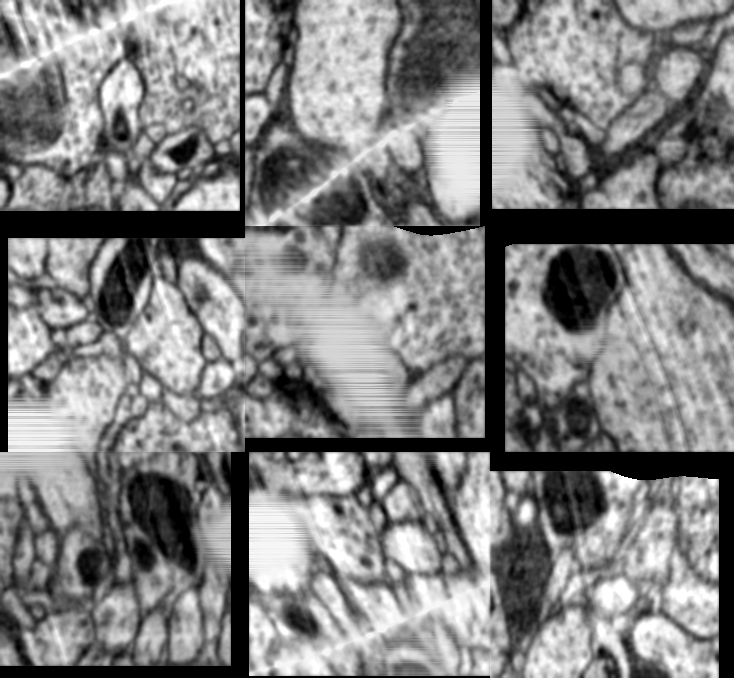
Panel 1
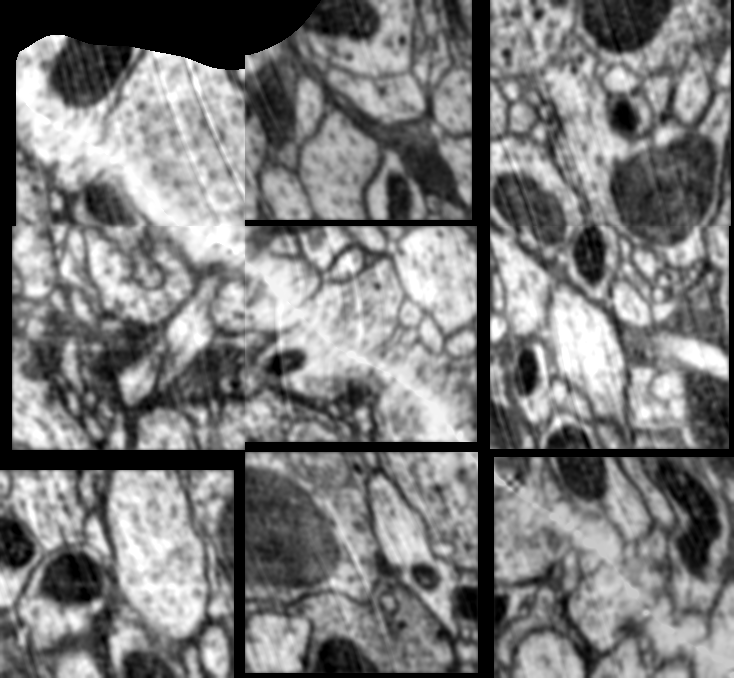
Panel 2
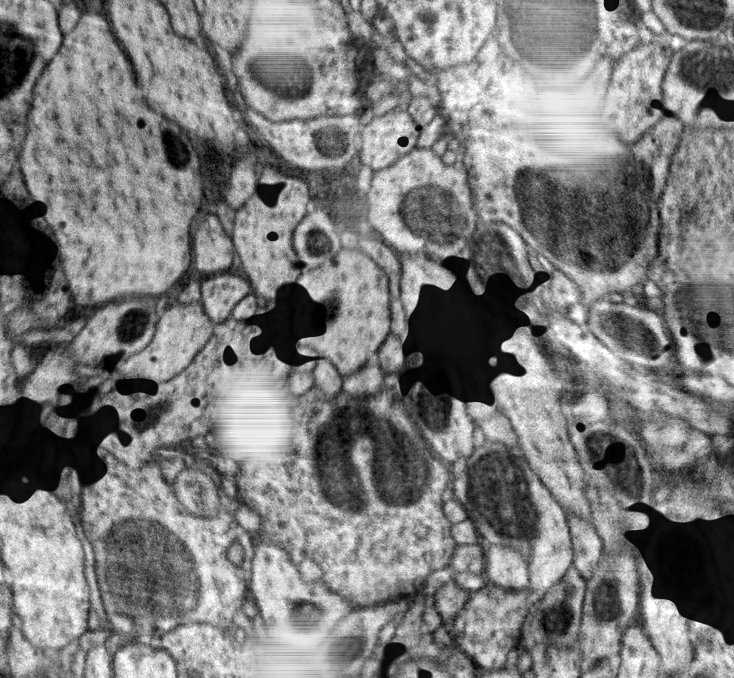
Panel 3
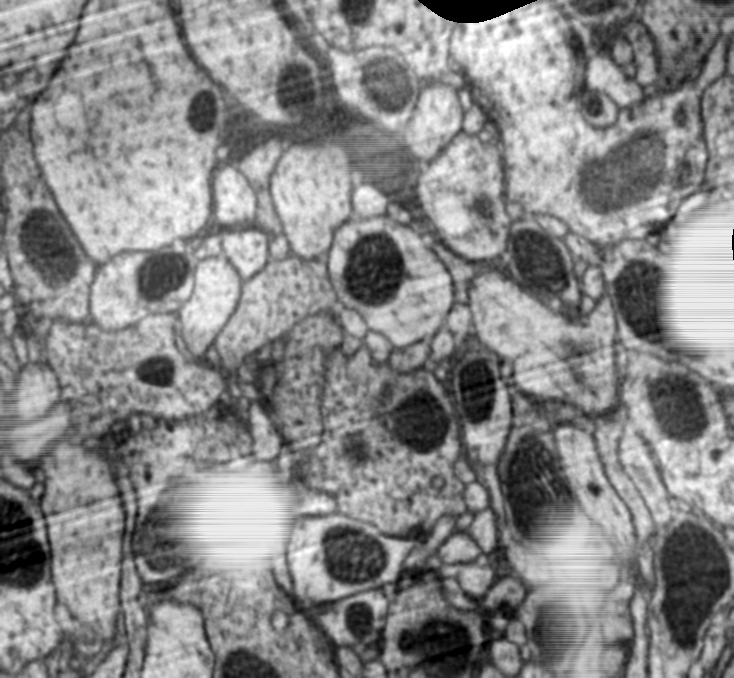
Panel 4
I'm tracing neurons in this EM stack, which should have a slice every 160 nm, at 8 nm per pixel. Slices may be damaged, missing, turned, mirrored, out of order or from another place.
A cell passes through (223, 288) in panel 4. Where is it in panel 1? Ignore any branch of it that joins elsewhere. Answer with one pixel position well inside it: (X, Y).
(13, 339)

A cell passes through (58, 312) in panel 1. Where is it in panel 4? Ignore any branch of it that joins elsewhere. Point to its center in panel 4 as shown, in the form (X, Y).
(249, 250)

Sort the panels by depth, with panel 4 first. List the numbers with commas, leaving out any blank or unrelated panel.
4, 3, 2, 1

